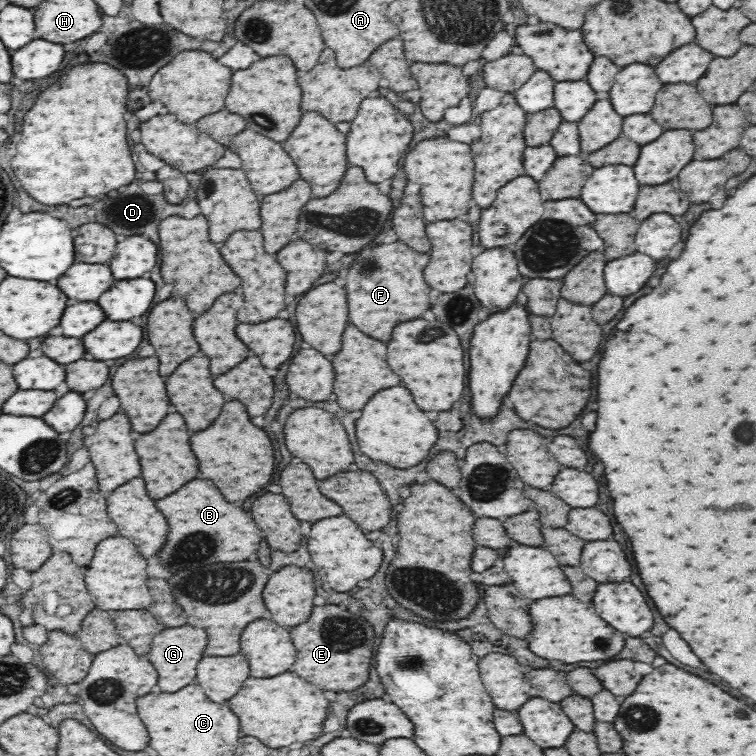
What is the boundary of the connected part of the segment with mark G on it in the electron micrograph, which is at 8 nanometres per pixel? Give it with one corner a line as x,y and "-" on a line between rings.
190,624
180,626
180,628
166,628
154,635
152,648
147,657
160,674
158,686
162,692
176,692
194,682
198,660
203,657
206,644
206,632
202,628
194,628

